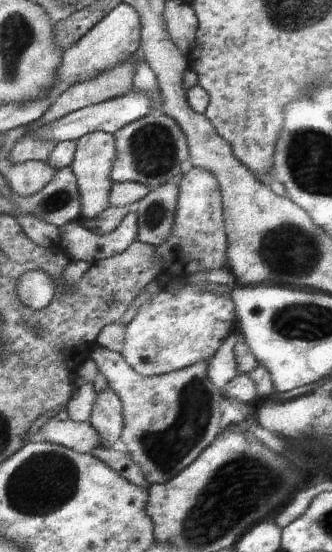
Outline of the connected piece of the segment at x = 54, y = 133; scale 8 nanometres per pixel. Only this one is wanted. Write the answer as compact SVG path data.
M132 87L126 94L119 97L71 112L49 125L41 125L37 127L35 133L41 139L48 139L54 142L77 141L82 135L94 131L108 132L108 134L114 135L122 127L137 121L153 111L150 97L144 91Z

